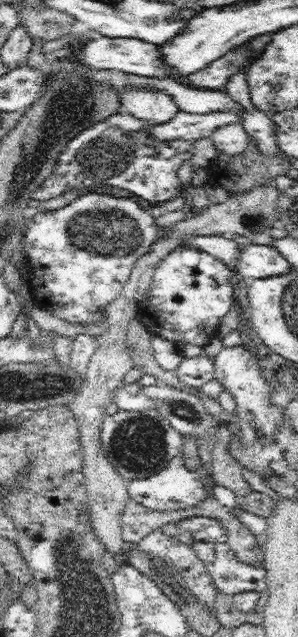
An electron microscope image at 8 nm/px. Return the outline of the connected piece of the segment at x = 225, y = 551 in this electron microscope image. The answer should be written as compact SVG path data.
M195 540L191 544L198 558L213 578L216 588L224 594L245 591L266 593L267 576L265 563L248 565L236 559L236 553L226 541Z

